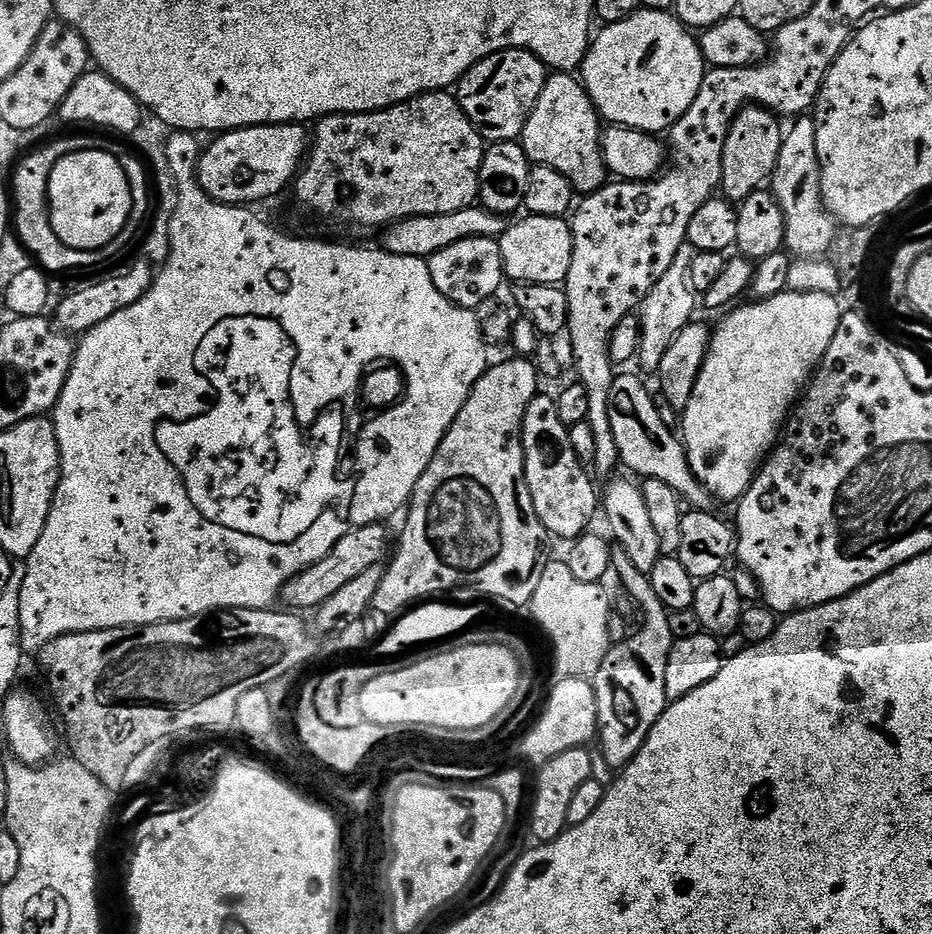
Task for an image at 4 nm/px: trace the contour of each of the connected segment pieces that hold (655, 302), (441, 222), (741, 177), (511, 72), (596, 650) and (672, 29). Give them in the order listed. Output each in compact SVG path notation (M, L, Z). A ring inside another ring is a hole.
M684 243L674 258L671 272L665 279L658 282L658 286L654 286L654 290L650 290L650 294L638 309L640 329L642 330L638 364L641 364L650 374L658 372L666 350L669 349L679 332L688 324L693 323L695 316L692 315L696 312L696 304L698 308L698 296L693 292L690 282L690 262L693 255L692 245Z
M479 206L454 210L454 214L434 214L433 216L411 216L387 225L383 233L384 251L395 256L409 256L419 260L446 250L446 246L454 246L454 242L462 242L466 238L490 238L496 240L510 223L509 217L499 216Z
M746 106L734 118L726 134L726 146L722 150L722 178L720 188L725 200L739 202L750 194L761 191L771 181L778 162L779 150L785 136L776 113L759 106Z
M507 48L479 60L455 85L454 95L485 141L519 141L548 78L546 66L533 52L524 48Z
M563 559L550 560L540 569L538 590L534 590L530 611L537 626L552 643L552 656L556 659L559 675L595 678L610 647L608 620L614 614L613 601L603 583L582 582L574 578Z
M641 10L601 29L589 43L582 65L582 83L597 112L609 125L620 124L653 134L667 133L690 110L704 81L706 65L699 39L672 12Z

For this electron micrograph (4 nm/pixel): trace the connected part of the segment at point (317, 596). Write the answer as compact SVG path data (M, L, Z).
M383 523L367 524L361 528L352 527L338 542L338 546L334 546L334 550L326 554L326 558L314 562L314 566L302 570L290 583L284 585L280 592L279 603L288 610L300 610L296 608L316 610L328 598L337 594L342 586L365 573L370 566L383 565L389 555L388 532L384 527Z

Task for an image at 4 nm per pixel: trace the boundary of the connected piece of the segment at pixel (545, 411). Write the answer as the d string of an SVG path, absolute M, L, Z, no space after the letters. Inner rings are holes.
M538 394L526 410L526 418L520 431L524 447L524 473L534 510L548 532L549 537L571 542L589 531L592 519L598 516L597 481L586 469L585 461L574 454L570 446L568 427L558 418L558 406L550 395Z

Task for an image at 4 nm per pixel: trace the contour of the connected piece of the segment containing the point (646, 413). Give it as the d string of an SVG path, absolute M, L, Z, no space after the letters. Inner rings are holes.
M617 375L610 386L610 426L614 426L614 442L618 442L620 464L637 472L632 474L644 480L666 482L666 486L670 486L670 490L678 493L681 501L693 509L711 509L714 504L712 493L692 473L683 443L678 439L677 433L675 436L675 431L662 422L652 395L650 389L636 376Z

